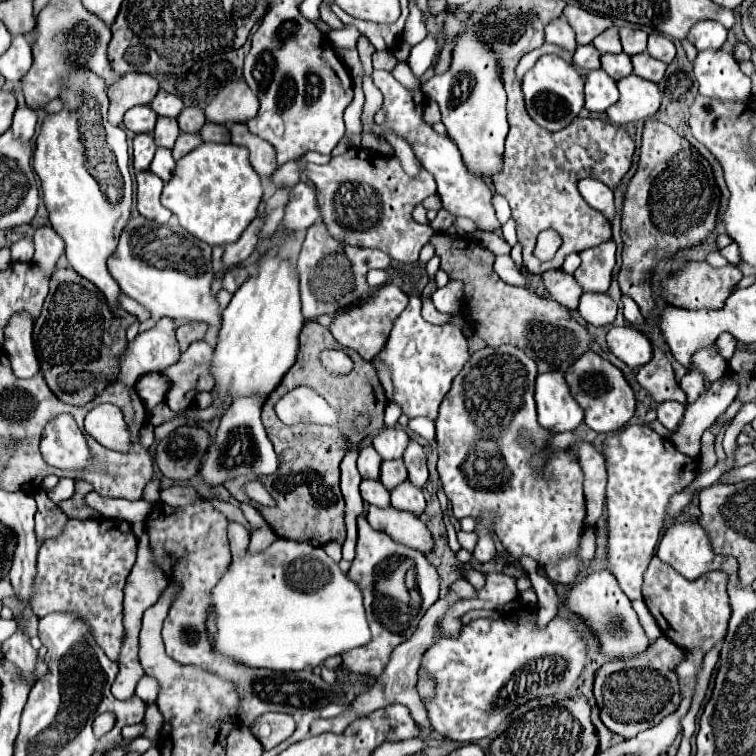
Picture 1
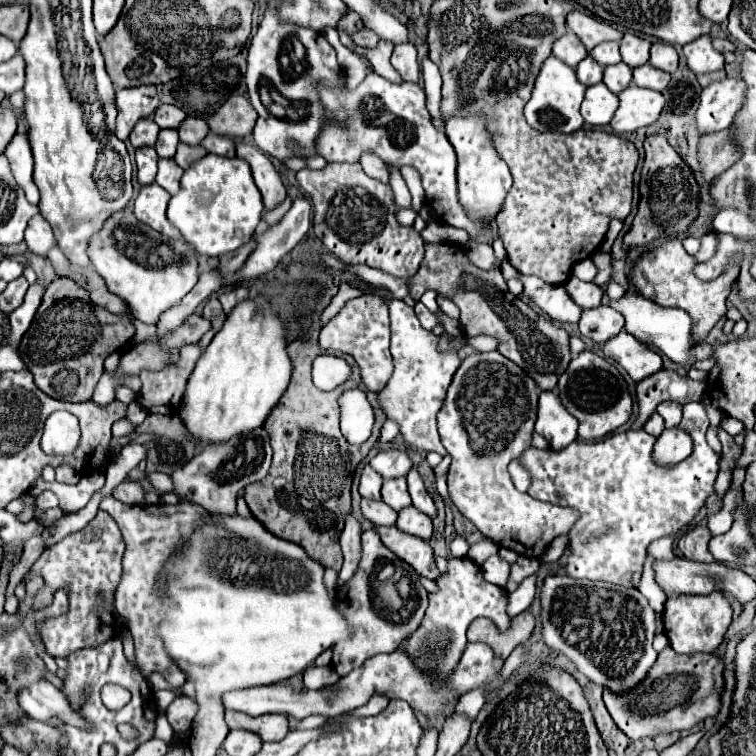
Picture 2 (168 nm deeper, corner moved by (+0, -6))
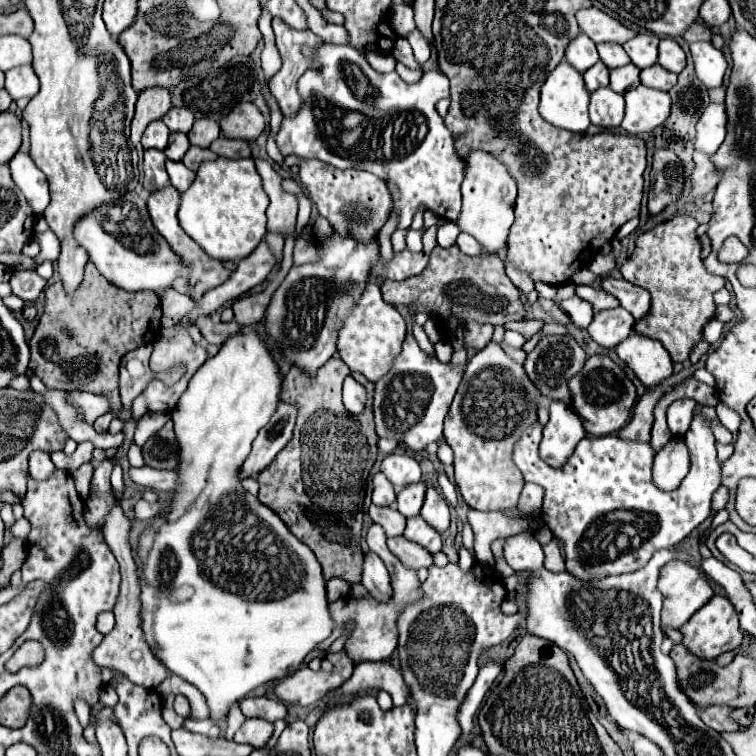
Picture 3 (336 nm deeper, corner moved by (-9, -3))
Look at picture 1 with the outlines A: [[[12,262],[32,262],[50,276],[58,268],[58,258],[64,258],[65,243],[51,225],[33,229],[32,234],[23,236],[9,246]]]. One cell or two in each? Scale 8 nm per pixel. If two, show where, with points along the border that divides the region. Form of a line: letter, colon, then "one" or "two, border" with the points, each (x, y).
A: two, border (31, 234), (34, 249), (31, 261)

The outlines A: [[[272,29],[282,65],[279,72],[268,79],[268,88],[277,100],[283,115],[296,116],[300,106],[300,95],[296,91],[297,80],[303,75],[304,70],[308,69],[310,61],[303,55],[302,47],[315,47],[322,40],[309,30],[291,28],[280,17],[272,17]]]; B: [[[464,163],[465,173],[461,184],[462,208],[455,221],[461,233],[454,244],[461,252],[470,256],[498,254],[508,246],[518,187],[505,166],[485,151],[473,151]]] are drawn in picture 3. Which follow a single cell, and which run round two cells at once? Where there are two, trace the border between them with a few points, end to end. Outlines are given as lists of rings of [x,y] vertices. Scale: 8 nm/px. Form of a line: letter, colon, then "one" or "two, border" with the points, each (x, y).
A: one
B: two, border (461, 232), (464, 231), (473, 236), (480, 247), (481, 254)

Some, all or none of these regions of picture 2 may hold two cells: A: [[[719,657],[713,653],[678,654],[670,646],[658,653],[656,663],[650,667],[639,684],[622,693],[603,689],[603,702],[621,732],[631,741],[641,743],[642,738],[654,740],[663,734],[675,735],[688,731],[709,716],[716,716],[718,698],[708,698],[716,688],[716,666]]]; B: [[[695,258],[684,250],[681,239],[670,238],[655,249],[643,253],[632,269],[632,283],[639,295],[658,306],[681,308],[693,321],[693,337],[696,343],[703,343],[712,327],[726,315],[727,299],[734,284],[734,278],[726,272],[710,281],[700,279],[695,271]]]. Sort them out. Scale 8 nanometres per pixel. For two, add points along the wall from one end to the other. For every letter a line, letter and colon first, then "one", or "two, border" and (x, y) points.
A: one
B: one

